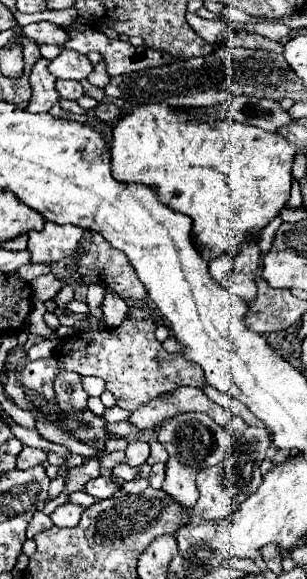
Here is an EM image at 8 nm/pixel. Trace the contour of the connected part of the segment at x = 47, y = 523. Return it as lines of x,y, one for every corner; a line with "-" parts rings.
35,510
31,522
29,522
29,530
27,530
27,536
29,538
35,538
35,534
39,532
45,532
45,530
51,530
53,528
53,522
45,512

